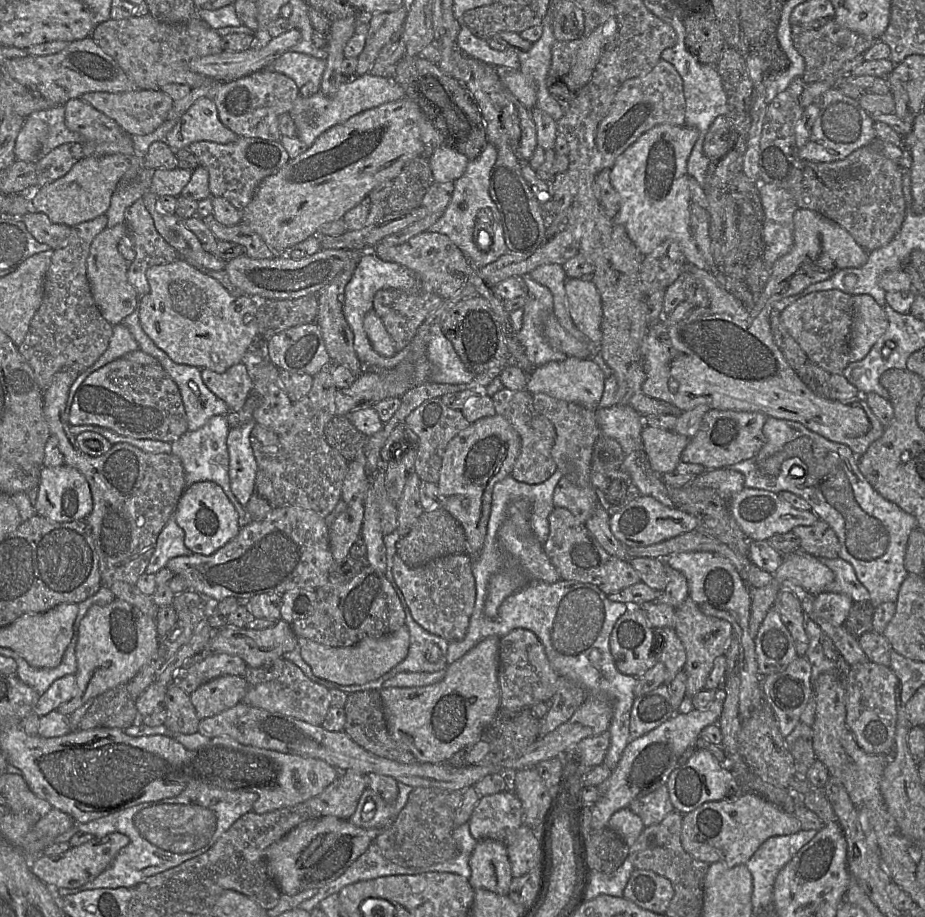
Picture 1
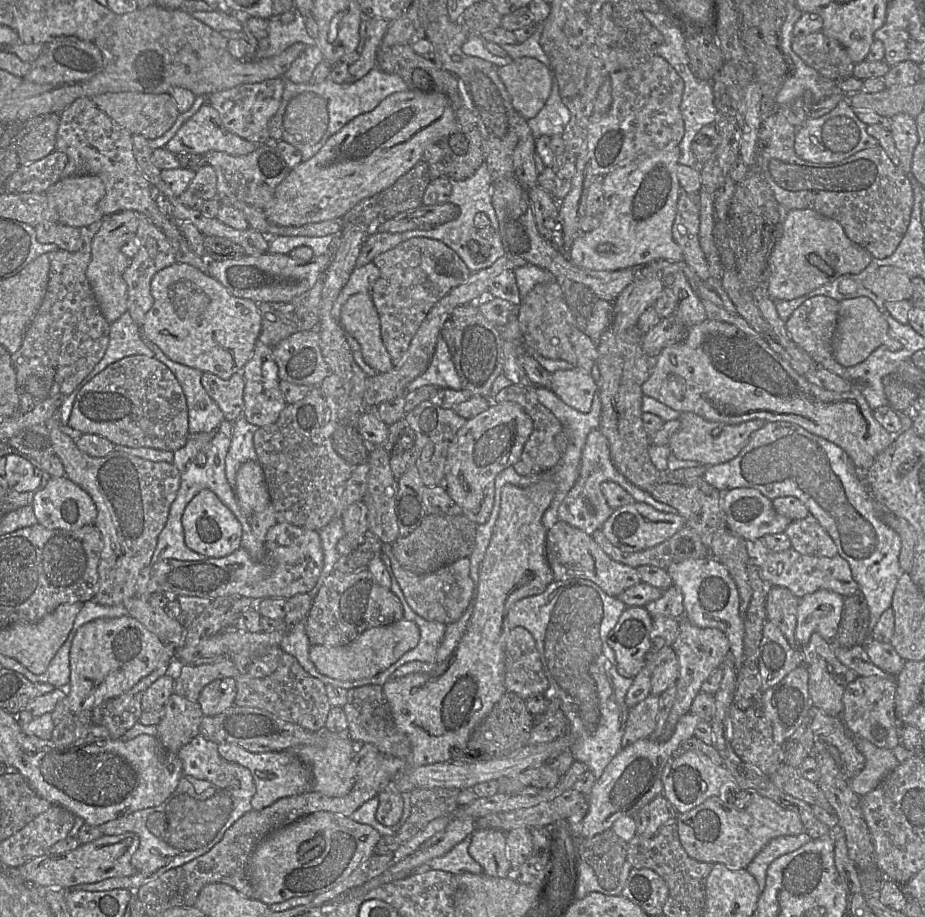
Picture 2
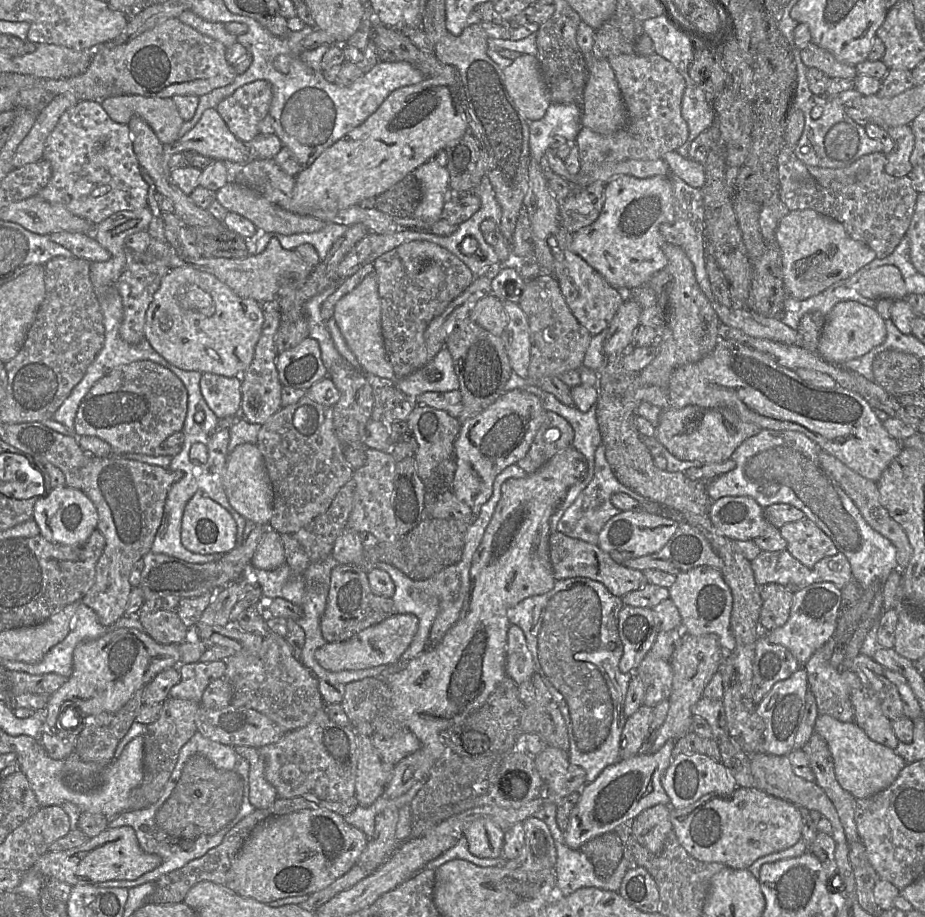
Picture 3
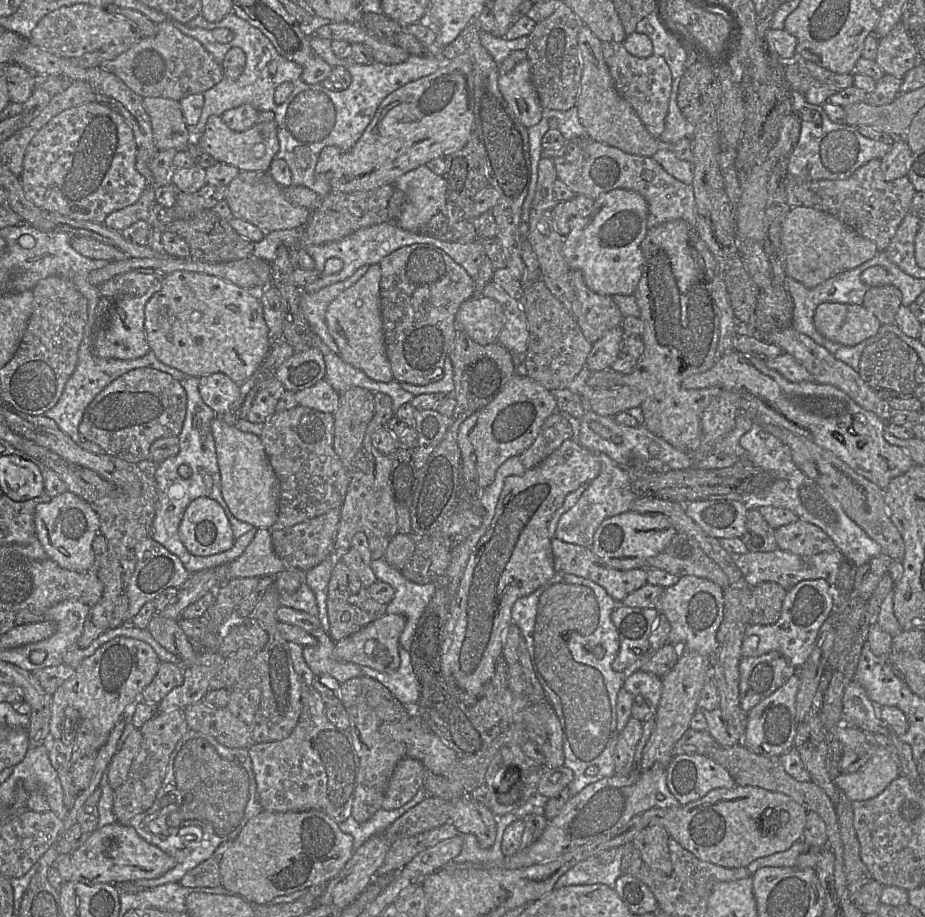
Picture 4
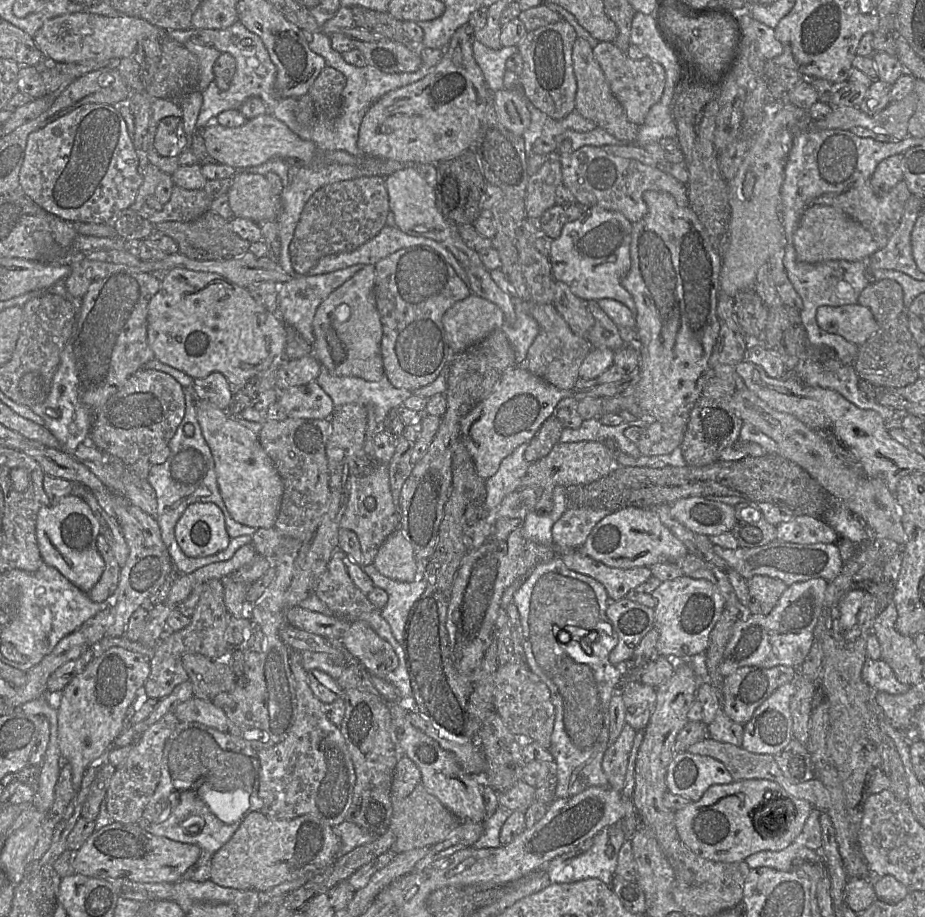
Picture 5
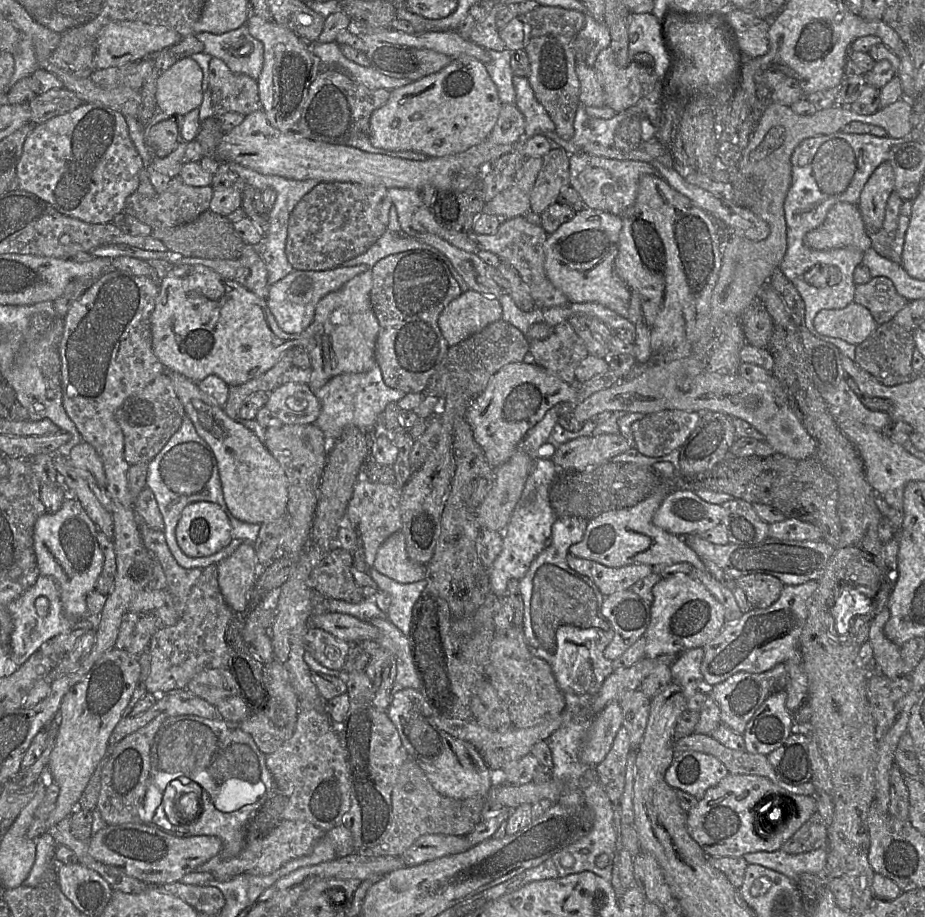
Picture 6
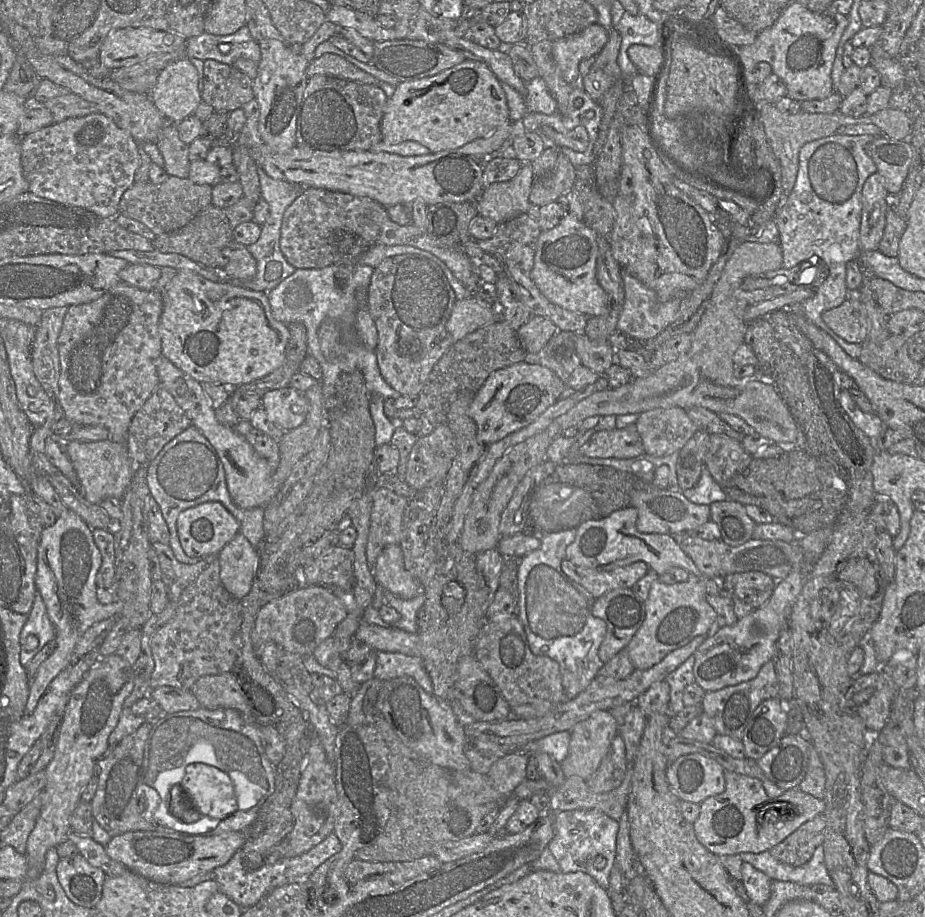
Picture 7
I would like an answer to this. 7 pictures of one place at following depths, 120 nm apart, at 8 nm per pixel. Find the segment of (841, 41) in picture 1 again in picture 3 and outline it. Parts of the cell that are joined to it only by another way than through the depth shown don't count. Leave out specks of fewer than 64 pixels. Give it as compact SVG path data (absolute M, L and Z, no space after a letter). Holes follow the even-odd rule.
M812 42L800 50L800 57L807 68L816 68L830 79L854 80L857 76L855 66L839 62L829 51Z

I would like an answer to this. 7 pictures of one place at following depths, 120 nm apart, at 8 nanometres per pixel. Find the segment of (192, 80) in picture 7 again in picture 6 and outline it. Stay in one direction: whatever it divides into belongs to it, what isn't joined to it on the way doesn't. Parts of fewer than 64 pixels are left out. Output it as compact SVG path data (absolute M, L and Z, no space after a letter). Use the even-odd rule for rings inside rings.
M191 57L179 58L157 80L156 103L158 111L186 115L199 108L203 100L203 73Z

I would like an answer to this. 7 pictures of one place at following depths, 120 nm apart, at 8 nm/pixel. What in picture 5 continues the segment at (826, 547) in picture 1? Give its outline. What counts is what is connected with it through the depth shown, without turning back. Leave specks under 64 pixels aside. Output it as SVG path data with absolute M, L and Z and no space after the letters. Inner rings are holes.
M795 515L793 519L776 526L777 540L795 544L836 544L839 535L822 519L807 515Z

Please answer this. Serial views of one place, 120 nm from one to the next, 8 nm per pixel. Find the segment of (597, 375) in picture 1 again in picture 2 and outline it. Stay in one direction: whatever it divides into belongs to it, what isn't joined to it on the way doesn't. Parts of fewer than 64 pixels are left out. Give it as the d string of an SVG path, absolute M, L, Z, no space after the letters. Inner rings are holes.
M573 366L571 369L552 373L549 389L571 408L588 413L598 392L598 383L591 373Z

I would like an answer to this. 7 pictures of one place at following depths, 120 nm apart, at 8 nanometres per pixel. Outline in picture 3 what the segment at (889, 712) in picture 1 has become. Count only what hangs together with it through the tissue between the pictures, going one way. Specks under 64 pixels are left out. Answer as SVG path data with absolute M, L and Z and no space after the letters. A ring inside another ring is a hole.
M862 686L854 689L850 698L854 709L854 722L871 740L895 750L899 740L893 731L891 720L883 713L873 693Z

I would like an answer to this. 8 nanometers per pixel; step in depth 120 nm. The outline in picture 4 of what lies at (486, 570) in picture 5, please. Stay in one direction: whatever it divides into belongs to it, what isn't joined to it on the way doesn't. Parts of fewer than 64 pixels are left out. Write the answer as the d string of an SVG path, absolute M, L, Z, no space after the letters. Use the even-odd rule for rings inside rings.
M567 439L534 468L505 479L493 519L469 556L443 627L441 669L468 695L480 693L493 677L515 601L555 574L548 524L569 493L599 475L598 454Z

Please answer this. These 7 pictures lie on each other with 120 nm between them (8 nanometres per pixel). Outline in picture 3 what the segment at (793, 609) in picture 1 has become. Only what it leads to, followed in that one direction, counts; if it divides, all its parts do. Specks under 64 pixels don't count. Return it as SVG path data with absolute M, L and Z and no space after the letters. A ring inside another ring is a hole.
M777 583L760 586L762 608L759 617L761 631L783 626L790 615L794 593Z

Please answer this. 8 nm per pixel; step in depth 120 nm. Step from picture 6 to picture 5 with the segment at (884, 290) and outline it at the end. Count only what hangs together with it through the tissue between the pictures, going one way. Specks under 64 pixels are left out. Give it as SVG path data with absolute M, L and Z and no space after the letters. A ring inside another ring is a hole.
M889 279L869 283L859 295L859 305L867 307L882 326L906 313L901 286Z

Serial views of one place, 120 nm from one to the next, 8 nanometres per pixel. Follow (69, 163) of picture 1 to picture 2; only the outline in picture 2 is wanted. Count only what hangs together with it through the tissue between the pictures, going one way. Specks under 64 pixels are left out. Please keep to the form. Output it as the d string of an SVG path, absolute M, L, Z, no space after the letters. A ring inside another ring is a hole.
M54 150L44 158L20 165L5 181L3 190L10 193L41 193L61 179L68 157Z

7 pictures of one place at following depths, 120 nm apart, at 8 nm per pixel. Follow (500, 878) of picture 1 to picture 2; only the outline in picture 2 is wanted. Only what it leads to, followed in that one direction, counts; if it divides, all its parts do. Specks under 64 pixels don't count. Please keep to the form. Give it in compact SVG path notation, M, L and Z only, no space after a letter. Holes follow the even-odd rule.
M476 828L468 848L470 856L483 868L483 873L505 878L511 869L506 833L492 828Z

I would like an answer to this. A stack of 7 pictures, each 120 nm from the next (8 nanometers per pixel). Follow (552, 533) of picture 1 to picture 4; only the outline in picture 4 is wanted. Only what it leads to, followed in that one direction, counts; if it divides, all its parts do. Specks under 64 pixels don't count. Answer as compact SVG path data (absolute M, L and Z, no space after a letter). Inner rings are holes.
M556 537L551 539L551 547L555 572L574 574L589 579L602 586L617 602L622 602L628 595L647 583L646 568L629 570L612 568L596 556L590 547L564 542Z

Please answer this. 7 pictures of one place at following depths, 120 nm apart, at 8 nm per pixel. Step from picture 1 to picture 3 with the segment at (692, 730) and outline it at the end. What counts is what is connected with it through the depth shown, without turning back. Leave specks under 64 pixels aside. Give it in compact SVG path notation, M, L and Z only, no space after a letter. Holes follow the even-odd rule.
M668 740L655 753L636 754L620 759L607 766L591 783L580 791L580 799L570 814L569 826L564 840L572 849L604 833L615 831L631 821L644 810L658 805L670 805L670 799L662 786L662 777L671 763L671 754L676 740Z

